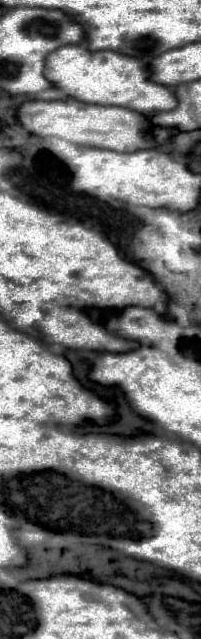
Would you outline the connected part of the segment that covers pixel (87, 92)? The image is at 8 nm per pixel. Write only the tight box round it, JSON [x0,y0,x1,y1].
[44,45,176,113]

